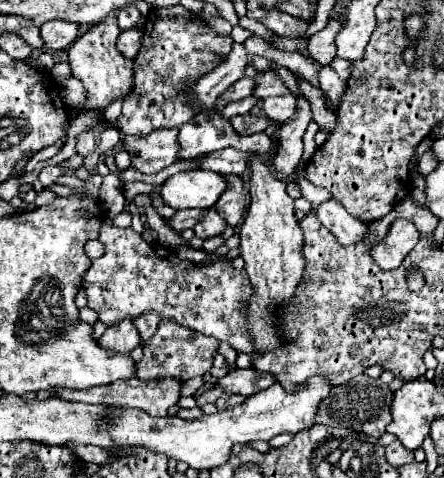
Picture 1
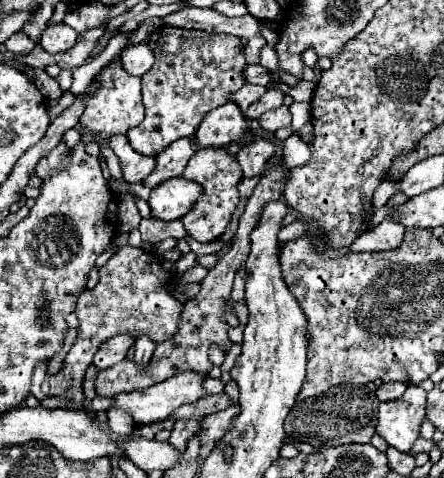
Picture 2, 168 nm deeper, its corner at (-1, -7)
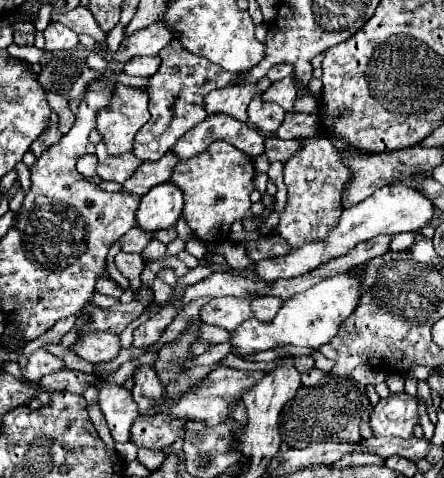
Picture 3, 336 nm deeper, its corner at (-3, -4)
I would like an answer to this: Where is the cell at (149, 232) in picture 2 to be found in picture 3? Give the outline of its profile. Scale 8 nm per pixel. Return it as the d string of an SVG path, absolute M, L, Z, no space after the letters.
M137 226L131 228L121 240L119 240L119 246L121 246L121 252L131 252L131 254L141 254L141 250L149 244L149 240L153 238L151 232L145 232L145 230L139 230Z

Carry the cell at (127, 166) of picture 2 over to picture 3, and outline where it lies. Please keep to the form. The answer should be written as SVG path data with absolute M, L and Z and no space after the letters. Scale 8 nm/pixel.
M99 142L99 144L95 146L95 156L97 156L97 160L99 160L97 170L95 170L97 176L99 176L101 180L119 182L119 184L121 184L123 180L127 180L127 178L135 172L135 168L141 164L141 160L135 158L131 152L111 158L111 156L107 154L107 148L105 148L103 142Z

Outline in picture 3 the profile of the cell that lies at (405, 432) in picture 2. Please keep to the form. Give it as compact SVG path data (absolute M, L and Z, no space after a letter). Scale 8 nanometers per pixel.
M405 392L391 394L371 410L369 424L373 436L411 438L413 428L419 424L417 400Z

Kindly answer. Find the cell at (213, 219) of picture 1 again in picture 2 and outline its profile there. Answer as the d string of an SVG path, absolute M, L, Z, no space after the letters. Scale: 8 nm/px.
M207 147L207 149L199 149L187 163L185 171L183 171L185 179L197 181L203 187L203 195L201 199L193 205L193 209L181 219L185 225L185 231L189 237L193 237L199 243L209 243L215 241L223 235L223 231L227 229L231 215L239 203L239 191L237 191L237 183L241 181L241 167L237 165L235 155L229 155L227 151L223 151L221 147Z

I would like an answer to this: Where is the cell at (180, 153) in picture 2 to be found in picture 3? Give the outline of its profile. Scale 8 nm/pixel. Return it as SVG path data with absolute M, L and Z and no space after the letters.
M167 152L167 156L163 156L163 160L157 162L141 162L139 168L133 172L133 176L129 176L121 186L123 192L127 194L147 194L153 186L163 184L171 178L171 172L177 164L177 156L173 152Z

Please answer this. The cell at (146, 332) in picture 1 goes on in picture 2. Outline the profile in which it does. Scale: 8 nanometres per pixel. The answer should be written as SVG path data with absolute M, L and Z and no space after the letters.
M139 335L135 339L135 363L145 365L151 359L155 347L157 343L153 343L153 339L147 339L147 335Z

